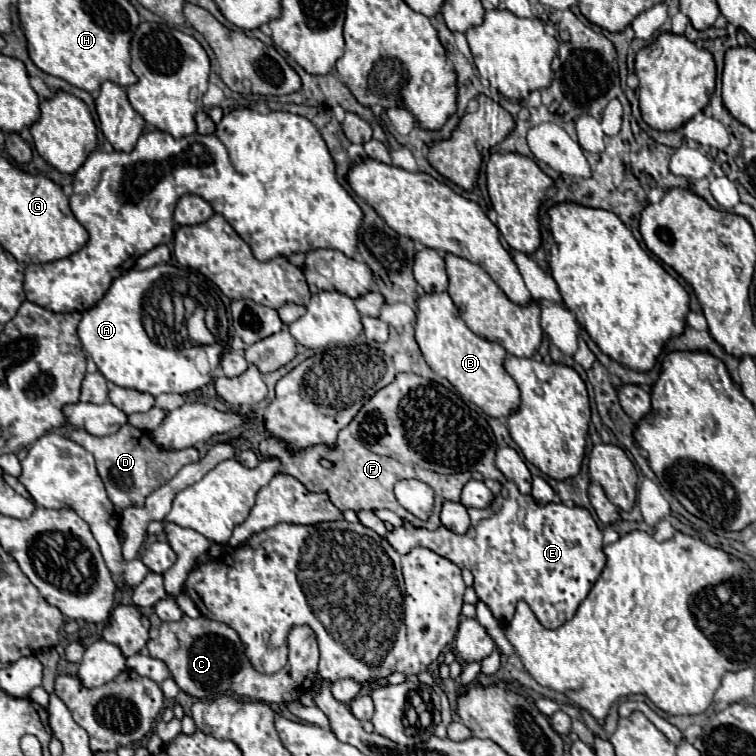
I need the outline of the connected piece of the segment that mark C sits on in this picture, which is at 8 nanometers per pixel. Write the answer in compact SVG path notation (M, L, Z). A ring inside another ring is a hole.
M186 615L180 621L164 621L162 623L160 635L156 639L148 641L148 655L164 661L166 667L170 669L176 685L184 693L188 693L190 697L200 699L200 701L214 701L220 695L234 693L234 695L248 697L252 701L262 701L262 703L284 703L284 701L290 703L312 689L314 679L316 679L316 669L318 669L318 645L316 645L316 637L314 637L312 629L308 629L308 627L292 627L292 643L290 643L290 655L288 655L286 669L280 669L278 673L266 675L266 673L258 673L252 667L250 659L244 653L244 645L242 645L242 641L234 629L230 629L226 623L210 621L206 617L190 619Z

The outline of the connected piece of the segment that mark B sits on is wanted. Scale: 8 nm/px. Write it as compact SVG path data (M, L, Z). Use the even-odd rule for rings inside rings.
M430 293L418 299L416 341L434 373L448 379L454 389L494 419L510 417L520 407L520 391L504 369L506 349L474 335L462 321L448 293Z

